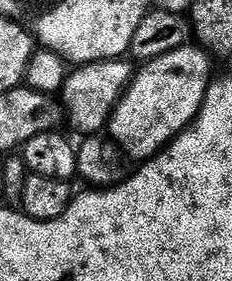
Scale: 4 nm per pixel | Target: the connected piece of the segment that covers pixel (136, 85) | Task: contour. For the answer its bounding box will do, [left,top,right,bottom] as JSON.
[107,43,214,163]

